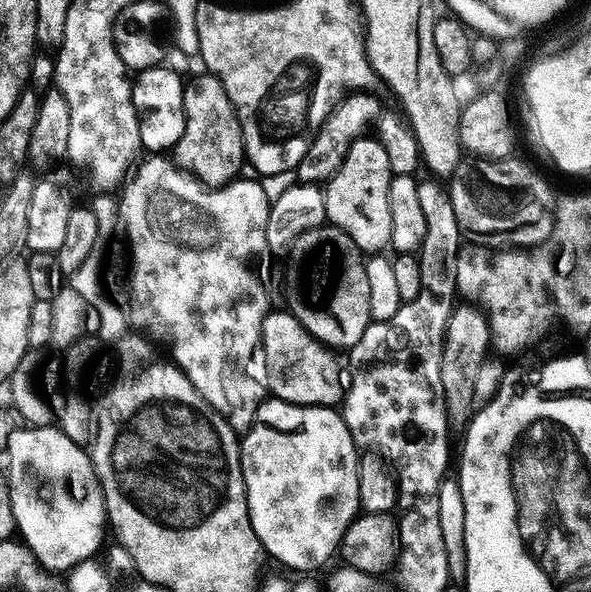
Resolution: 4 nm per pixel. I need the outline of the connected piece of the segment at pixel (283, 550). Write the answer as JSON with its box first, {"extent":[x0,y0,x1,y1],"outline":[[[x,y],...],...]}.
{"extent":[241,397,362,572],"outline":[[[276,397],[263,401],[254,417],[254,423],[250,429],[245,431],[241,439],[242,447],[242,471],[244,472],[244,484],[246,485],[246,495],[248,496],[248,512],[252,520],[252,528],[260,540],[263,551],[270,554],[278,562],[283,562],[286,566],[291,566],[298,572],[314,572],[317,566],[322,566],[330,557],[335,557],[339,549],[345,530],[352,524],[354,519],[360,514],[362,500],[360,498],[360,476],[358,475],[358,464],[360,461],[359,447],[354,445],[354,440],[346,427],[346,420],[342,418],[337,409],[329,406],[297,406],[291,402],[281,402]]]}

